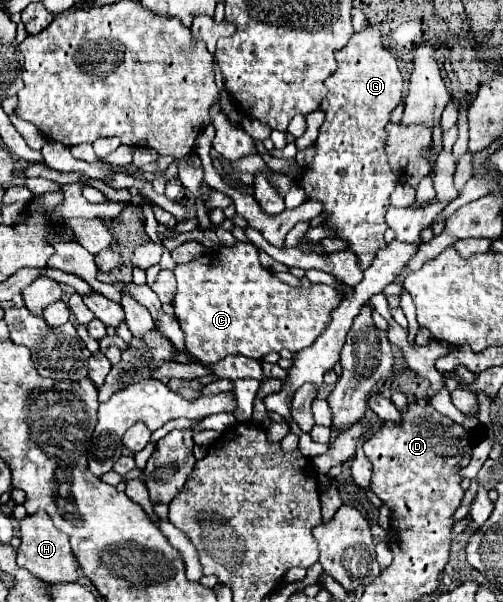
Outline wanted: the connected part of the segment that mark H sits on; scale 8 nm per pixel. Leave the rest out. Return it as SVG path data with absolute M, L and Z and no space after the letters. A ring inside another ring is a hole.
M44 511L28 515L26 519L20 521L20 539L22 539L22 543L18 547L18 565L20 567L26 567L30 573L38 575L48 585L78 583L78 561L72 555L68 537L54 527L52 519Z

